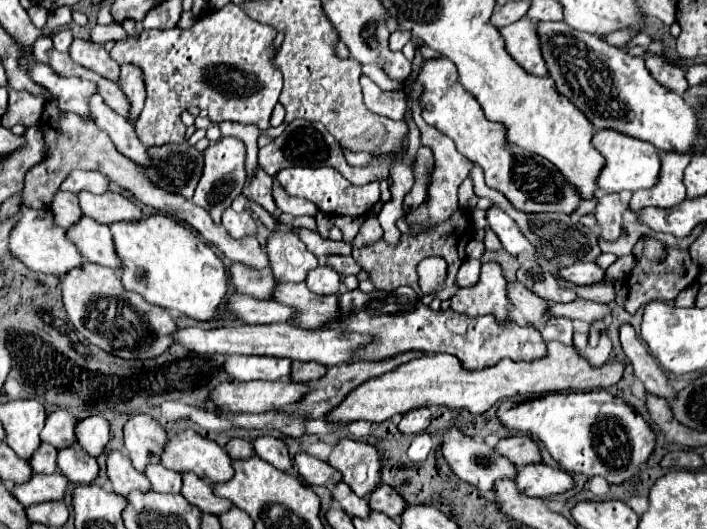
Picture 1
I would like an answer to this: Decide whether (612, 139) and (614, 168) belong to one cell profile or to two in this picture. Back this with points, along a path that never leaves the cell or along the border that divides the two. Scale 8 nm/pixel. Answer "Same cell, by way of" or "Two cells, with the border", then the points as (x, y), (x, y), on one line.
Same cell, by way of (611, 153)

